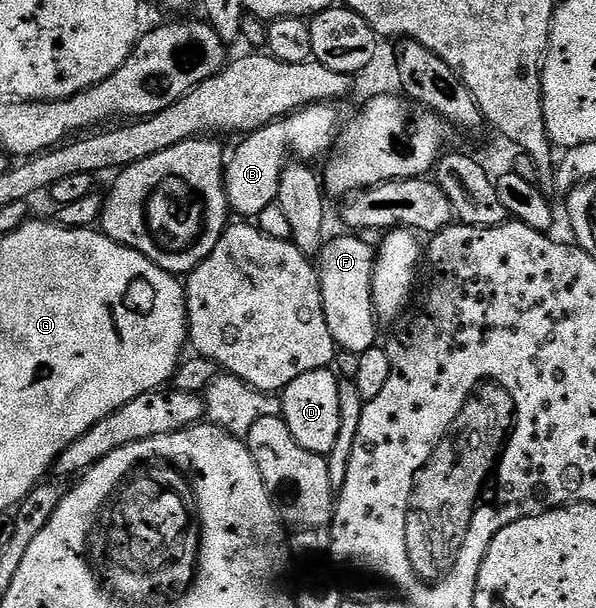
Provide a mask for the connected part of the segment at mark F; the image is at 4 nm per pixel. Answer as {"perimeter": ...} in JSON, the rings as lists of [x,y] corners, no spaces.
{"perimeter":[[[355,234],[331,237],[323,244],[317,258],[317,273],[322,292],[322,304],[329,332],[338,349],[350,354],[363,354],[376,345],[377,325],[372,304],[372,272],[376,251]]]}

